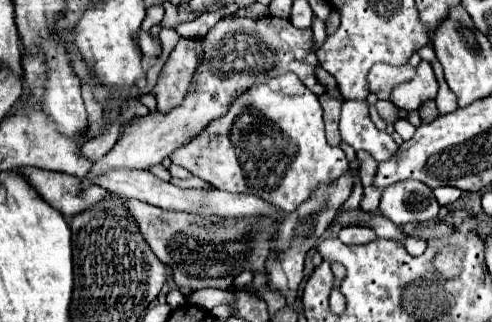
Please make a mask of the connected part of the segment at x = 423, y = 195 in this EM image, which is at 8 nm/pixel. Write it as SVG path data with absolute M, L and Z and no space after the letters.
M401 181L383 189L379 211L401 227L437 217L439 203L427 185L419 181Z

